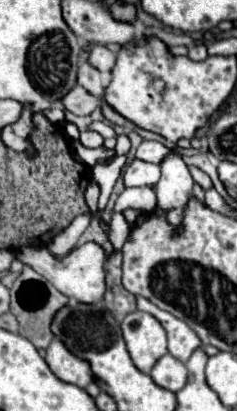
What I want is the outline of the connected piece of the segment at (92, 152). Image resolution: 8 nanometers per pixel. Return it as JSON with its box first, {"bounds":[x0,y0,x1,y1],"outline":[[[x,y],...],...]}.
{"bounds":[72,141,114,161],"outline":[[[76,141],[76,145],[72,143],[72,155],[78,159],[78,161],[98,161],[98,157],[100,159],[104,159],[104,157],[108,157],[108,155],[112,155],[114,151],[112,149],[86,149],[86,147],[82,147],[78,141]]]}

